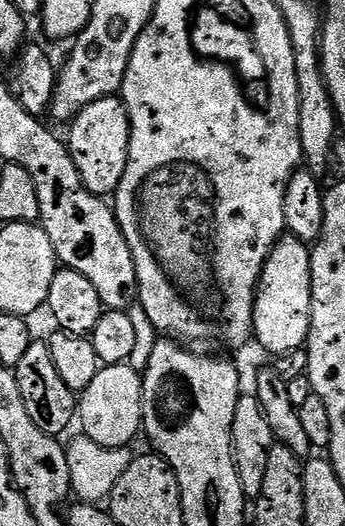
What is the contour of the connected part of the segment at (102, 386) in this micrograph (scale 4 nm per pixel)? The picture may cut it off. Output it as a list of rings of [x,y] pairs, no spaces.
[[[131,363],[110,364],[86,386],[78,400],[78,422],[84,426],[83,435],[102,448],[127,448],[131,440],[141,435],[144,423],[144,382]]]

